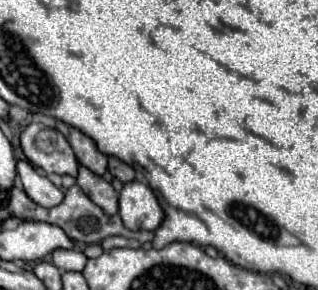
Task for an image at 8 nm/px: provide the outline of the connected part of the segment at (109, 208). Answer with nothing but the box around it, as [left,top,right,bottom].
[77,164,119,216]

